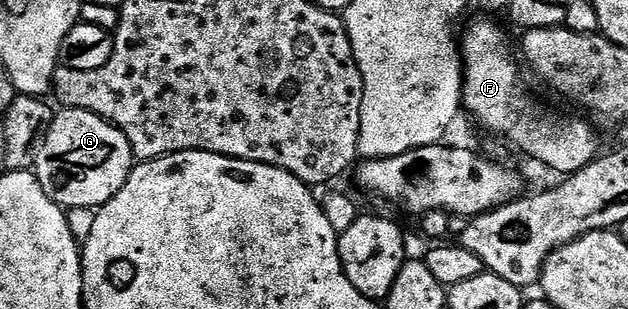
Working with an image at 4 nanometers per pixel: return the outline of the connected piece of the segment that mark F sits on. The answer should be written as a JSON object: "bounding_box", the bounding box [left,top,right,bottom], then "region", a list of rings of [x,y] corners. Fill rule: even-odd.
{"bounding_box":[462,21,598,175],"region":[[[476,21],[468,30],[463,30],[462,33],[462,52],[464,54],[464,103],[463,108],[468,109],[476,116],[476,121],[484,129],[489,129],[492,133],[497,133],[500,137],[505,137],[512,145],[517,145],[522,152],[528,157],[533,157],[536,161],[541,161],[548,169],[553,169],[556,173],[564,173],[560,175],[571,175],[579,171],[579,169],[585,169],[591,161],[595,161],[598,156],[598,150],[596,150],[596,133],[587,125],[584,121],[563,121],[556,113],[551,113],[548,109],[543,109],[542,106],[536,105],[536,101],[527,93],[526,90],[520,86],[520,69],[516,66],[516,61],[512,58],[512,49],[508,46],[508,37],[504,34],[504,29],[496,21]]]}

